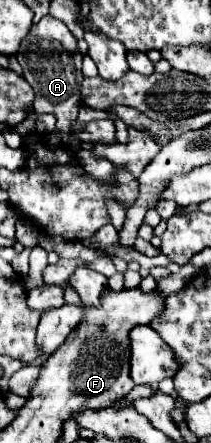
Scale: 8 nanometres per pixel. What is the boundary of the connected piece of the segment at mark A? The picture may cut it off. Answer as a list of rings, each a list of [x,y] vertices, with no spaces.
[[[43,16],[37,24],[33,24],[29,36],[25,38],[25,44],[21,44],[17,52],[17,62],[23,68],[23,76],[35,92],[35,102],[33,102],[35,112],[55,114],[59,132],[69,130],[69,124],[77,118],[81,106],[81,98],[79,98],[79,88],[83,80],[81,58],[83,54],[77,48],[75,36],[61,20],[53,16]]]

